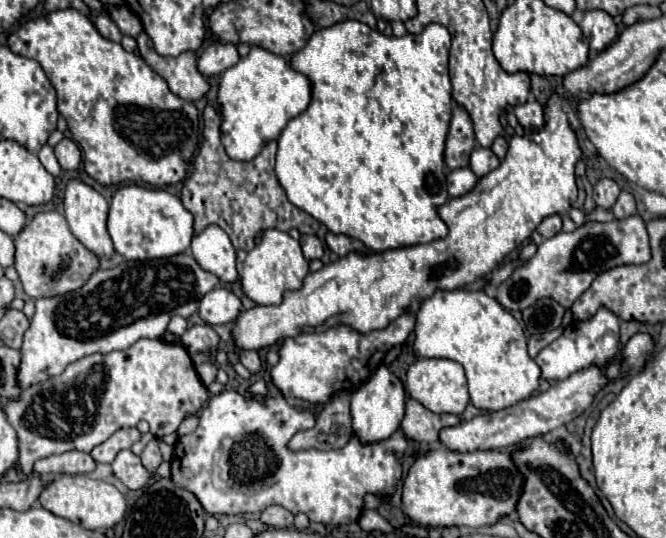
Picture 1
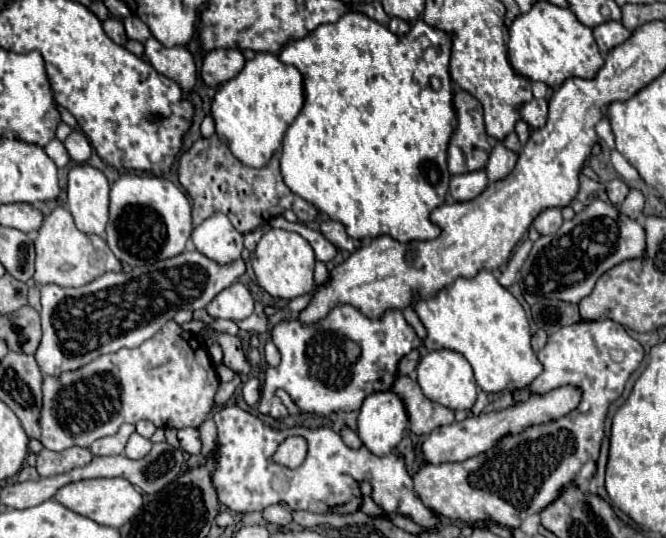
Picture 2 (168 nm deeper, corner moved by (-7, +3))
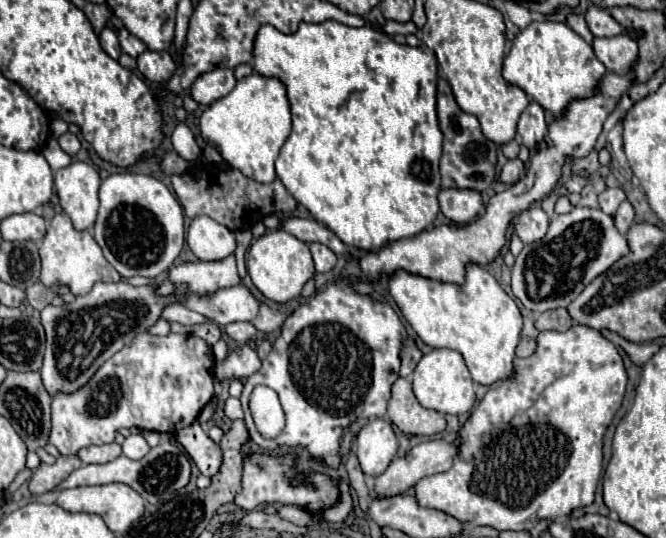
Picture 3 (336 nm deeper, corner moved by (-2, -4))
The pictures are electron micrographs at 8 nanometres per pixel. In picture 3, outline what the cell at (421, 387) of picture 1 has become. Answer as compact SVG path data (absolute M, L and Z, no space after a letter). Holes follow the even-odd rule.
M439 348L423 354L413 372L413 392L421 406L437 410L441 414L463 414L469 412L475 404L475 388L465 360L459 352L453 352L449 348Z

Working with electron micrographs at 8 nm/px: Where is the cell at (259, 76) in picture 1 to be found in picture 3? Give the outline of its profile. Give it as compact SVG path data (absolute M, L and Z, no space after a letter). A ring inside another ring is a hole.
M251 74L237 82L237 86L221 100L213 102L199 120L201 136L207 144L215 146L225 162L249 176L251 180L269 184L277 178L275 158L279 148L291 132L291 112L285 86L277 78L263 78Z

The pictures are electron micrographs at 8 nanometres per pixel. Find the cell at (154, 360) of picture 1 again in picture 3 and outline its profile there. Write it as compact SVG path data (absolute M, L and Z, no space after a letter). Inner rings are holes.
M147 332L137 334L131 344L123 346L99 368L99 372L93 376L93 380L89 380L89 384L85 384L85 388L73 394L57 392L57 396L53 396L53 430L49 442L57 446L61 454L77 454L85 446L113 442L119 428L175 434L177 430L195 422L203 406L213 398L213 368L215 360L211 346L199 336L173 332L167 336L153 336Z

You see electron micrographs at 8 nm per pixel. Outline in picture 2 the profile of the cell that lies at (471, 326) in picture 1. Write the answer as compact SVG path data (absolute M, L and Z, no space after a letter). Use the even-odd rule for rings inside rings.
M490 271L472 279L458 277L436 297L418 301L416 313L428 331L426 349L450 349L464 355L474 369L478 387L486 393L522 389L542 373L542 363L530 347L530 325L522 305L508 289L498 285Z

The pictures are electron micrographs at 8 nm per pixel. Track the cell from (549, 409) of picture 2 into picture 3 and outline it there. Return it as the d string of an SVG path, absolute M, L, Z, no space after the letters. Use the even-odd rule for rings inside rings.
M429 440L429 442L417 444L417 446L411 448L411 452L407 452L403 458L395 458L393 464L391 464L381 476L375 478L373 494L375 494L377 498L399 496L399 494L405 494L407 490L411 490L421 478L449 470L451 464L453 464L453 456L457 454L457 446L459 446L457 440L453 440L453 442L447 442L447 440Z

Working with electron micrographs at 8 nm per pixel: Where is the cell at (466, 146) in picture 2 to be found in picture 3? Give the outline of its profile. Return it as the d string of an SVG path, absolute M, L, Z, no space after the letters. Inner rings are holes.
M447 80L437 82L437 118L443 132L443 156L441 156L441 188L463 188L485 192L495 182L497 144L487 140L481 132L479 120L459 108Z

